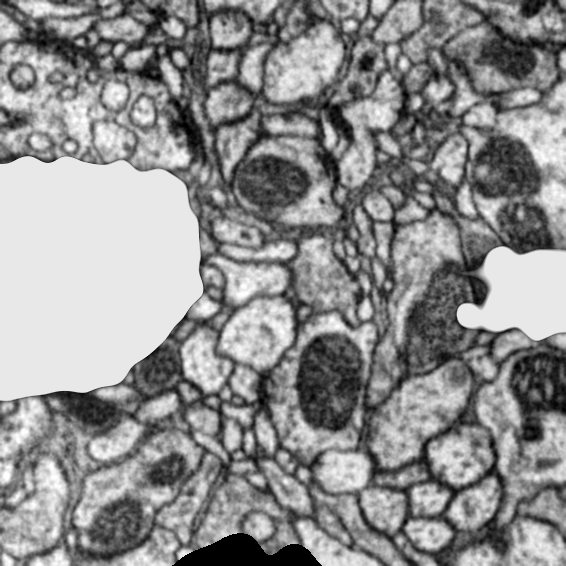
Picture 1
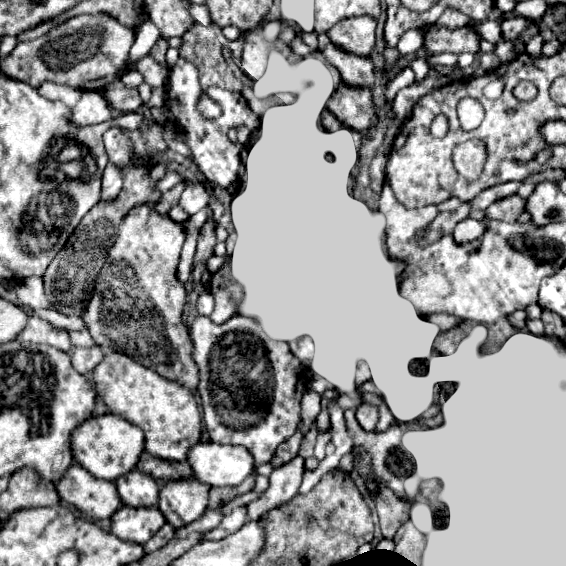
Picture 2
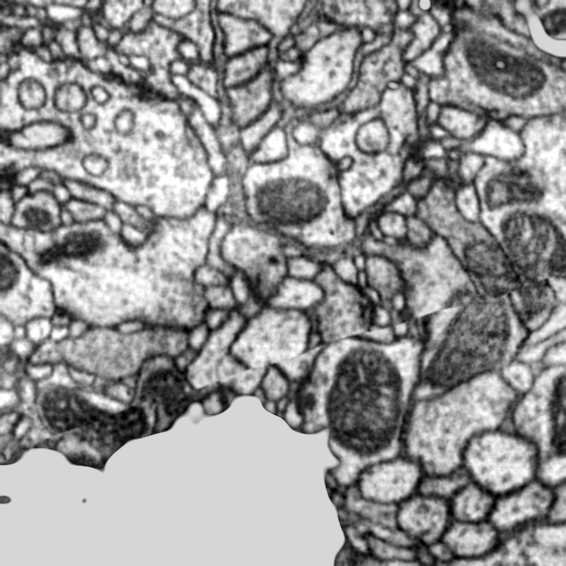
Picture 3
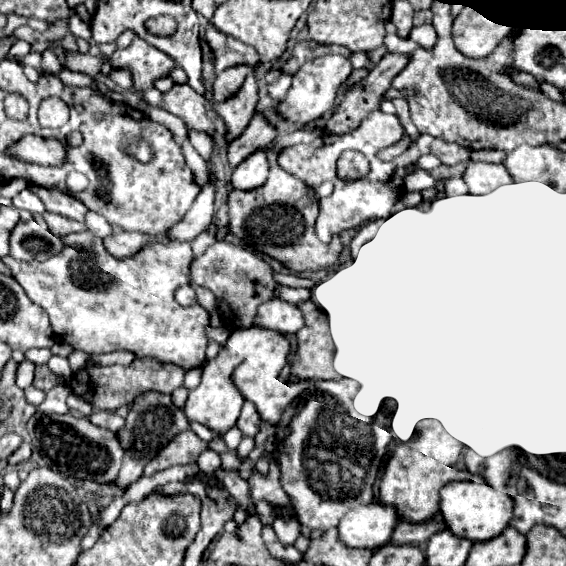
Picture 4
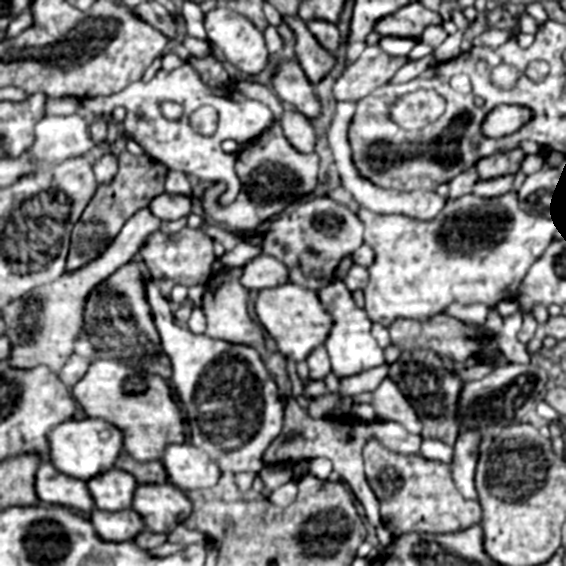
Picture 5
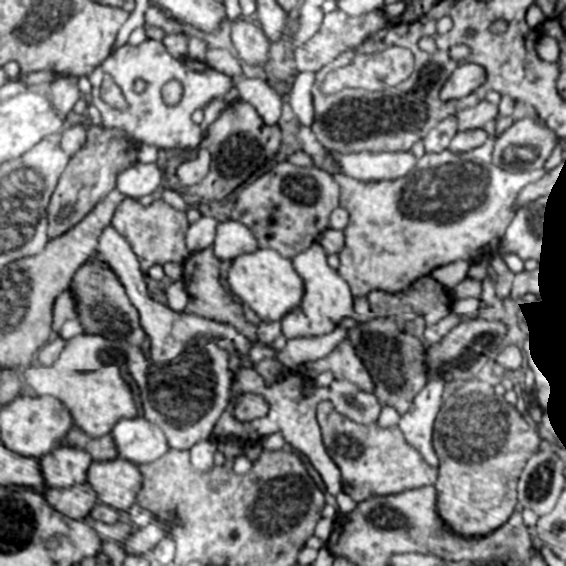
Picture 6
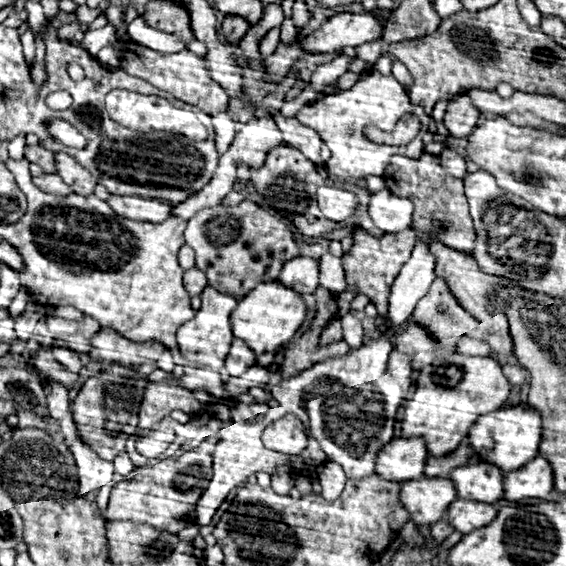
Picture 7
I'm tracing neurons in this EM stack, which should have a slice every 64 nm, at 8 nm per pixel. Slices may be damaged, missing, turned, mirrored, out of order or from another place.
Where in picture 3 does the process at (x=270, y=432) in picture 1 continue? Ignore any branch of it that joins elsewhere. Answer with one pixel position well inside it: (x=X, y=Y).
(x=293, y=417)

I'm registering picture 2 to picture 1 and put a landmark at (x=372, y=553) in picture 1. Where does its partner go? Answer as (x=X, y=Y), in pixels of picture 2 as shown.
(x=199, y=546)

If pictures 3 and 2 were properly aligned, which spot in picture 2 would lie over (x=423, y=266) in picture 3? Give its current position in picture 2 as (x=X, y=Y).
(x=157, y=240)

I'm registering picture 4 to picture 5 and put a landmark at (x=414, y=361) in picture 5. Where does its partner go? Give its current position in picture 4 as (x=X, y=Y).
(x=155, y=410)

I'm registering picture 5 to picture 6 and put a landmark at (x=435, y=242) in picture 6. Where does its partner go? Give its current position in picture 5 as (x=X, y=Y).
(x=460, y=283)

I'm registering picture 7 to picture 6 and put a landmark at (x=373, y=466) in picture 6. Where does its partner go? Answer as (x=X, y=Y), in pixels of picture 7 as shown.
(x=162, y=498)

